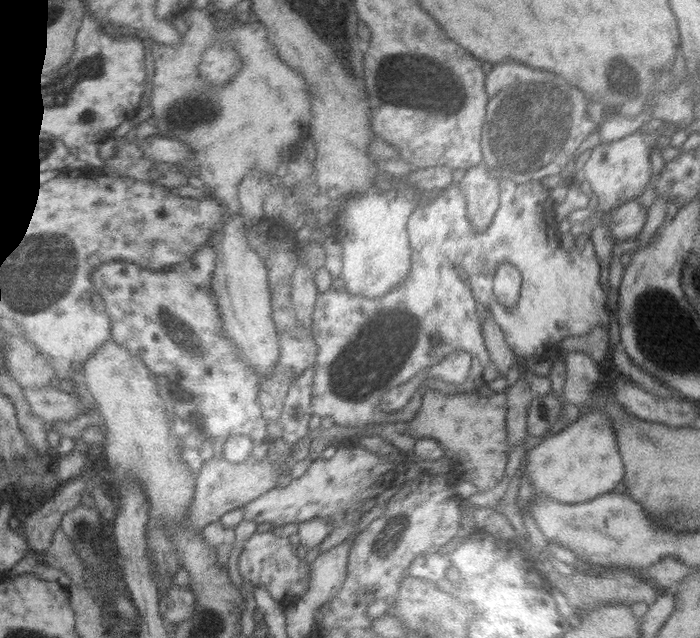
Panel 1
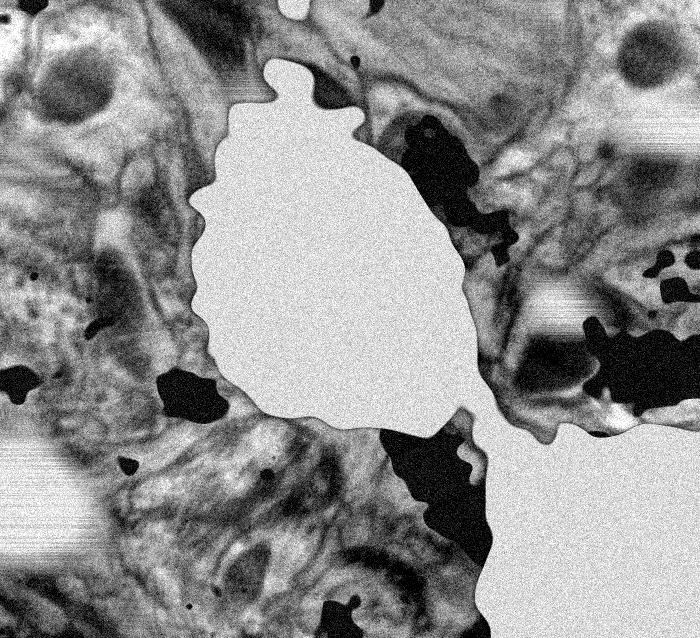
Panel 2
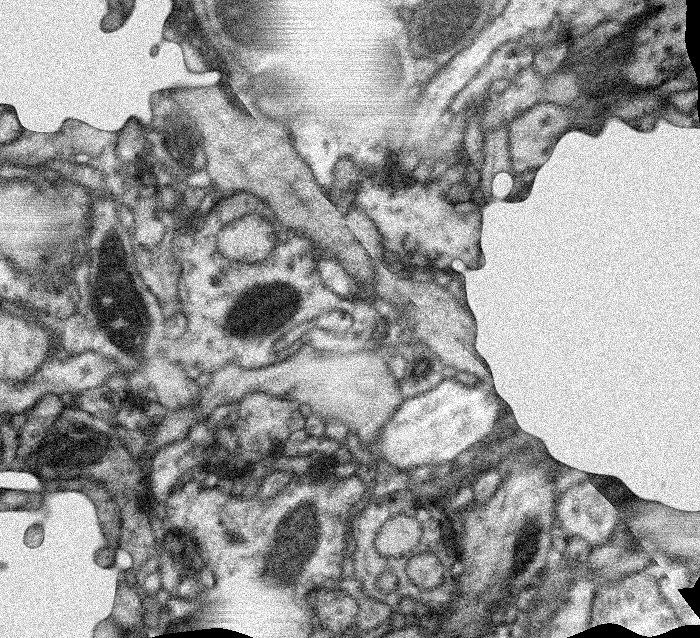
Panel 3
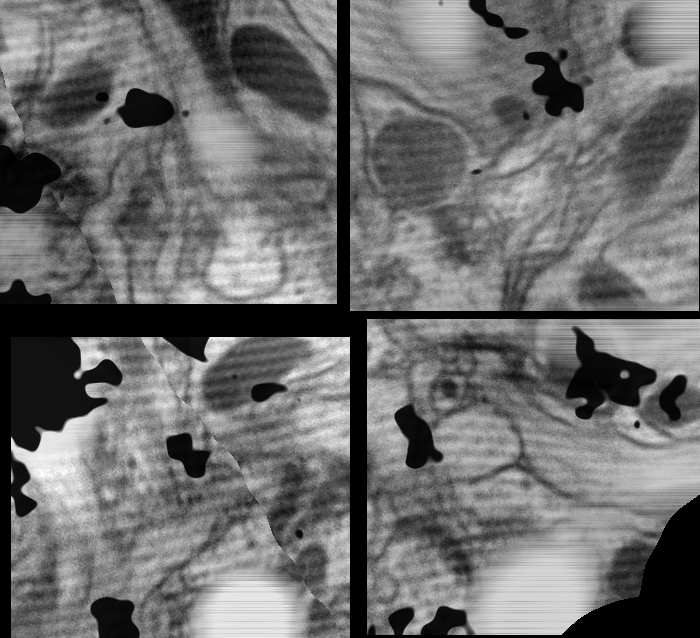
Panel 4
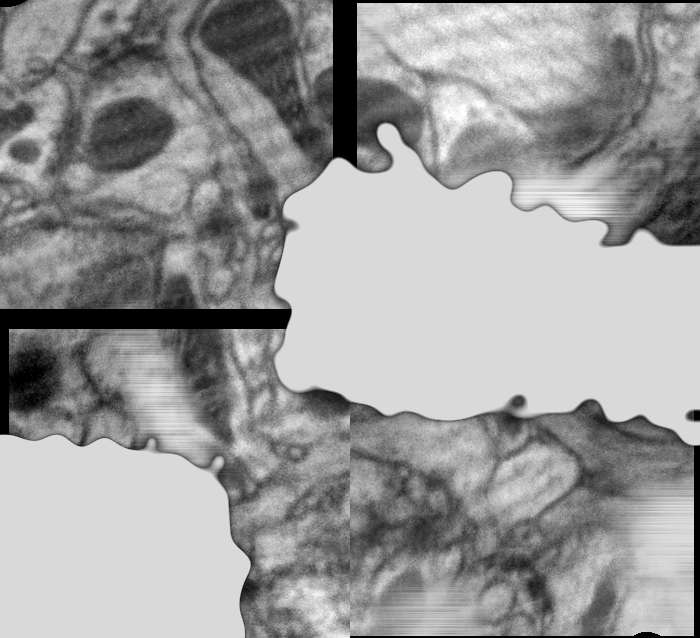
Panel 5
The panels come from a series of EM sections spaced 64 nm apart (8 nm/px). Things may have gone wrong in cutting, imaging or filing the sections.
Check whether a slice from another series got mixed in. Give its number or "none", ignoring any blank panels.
none

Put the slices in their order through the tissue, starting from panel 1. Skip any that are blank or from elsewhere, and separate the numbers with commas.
1, 4, 2, 5, 3

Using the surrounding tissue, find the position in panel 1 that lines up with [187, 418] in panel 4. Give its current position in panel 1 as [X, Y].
[292, 369]

